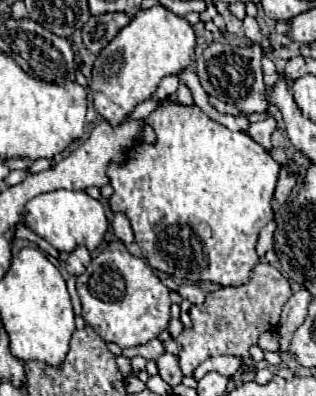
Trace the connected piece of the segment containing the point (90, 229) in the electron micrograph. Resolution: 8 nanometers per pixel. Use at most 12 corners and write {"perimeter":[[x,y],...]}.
{"perimeter":[[82,190],[26,204],[24,220],[58,252],[94,252],[104,206]]}

